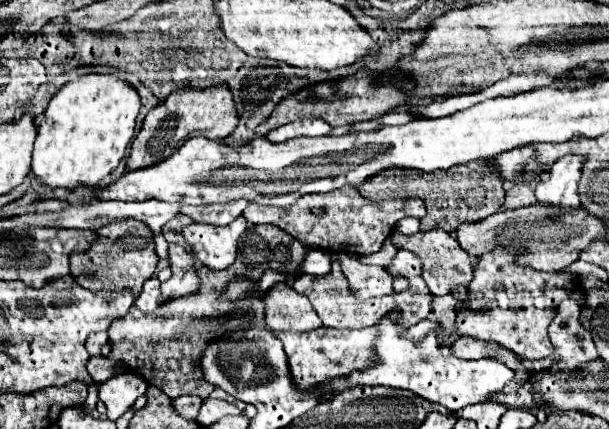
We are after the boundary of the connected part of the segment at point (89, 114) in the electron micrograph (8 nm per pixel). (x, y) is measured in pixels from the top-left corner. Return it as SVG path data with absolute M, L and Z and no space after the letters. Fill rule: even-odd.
M83 75L67 83L49 101L43 119L39 121L35 149L33 149L33 163L31 163L33 175L39 177L41 183L47 185L49 189L61 187L75 191L81 185L97 187L97 183L105 179L123 159L127 143L133 139L135 133L135 121L139 109L141 109L141 101L137 91L117 75Z

